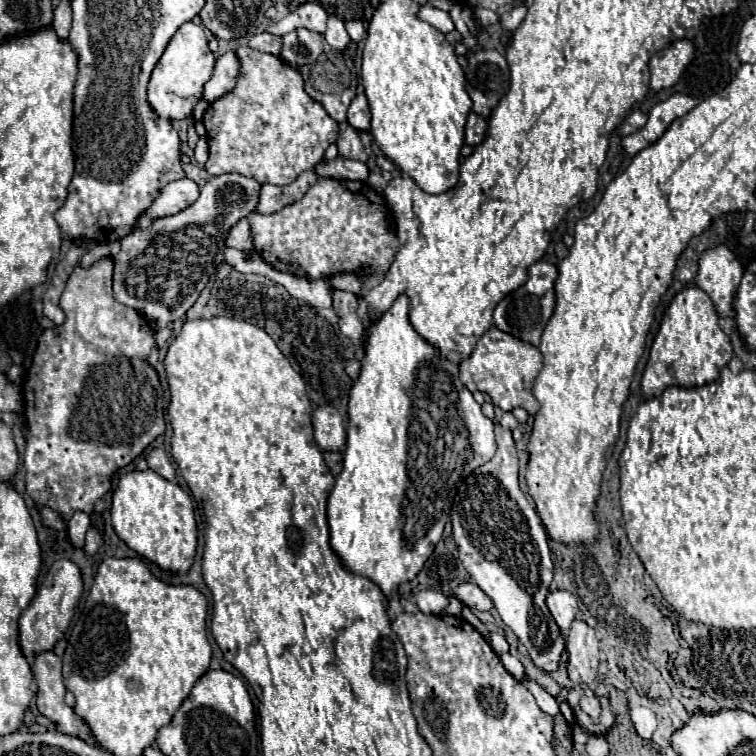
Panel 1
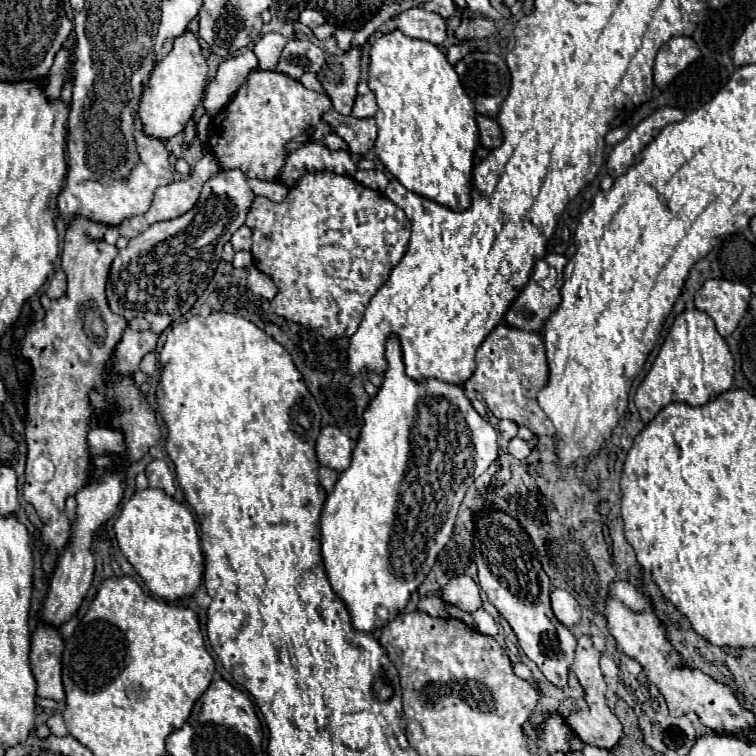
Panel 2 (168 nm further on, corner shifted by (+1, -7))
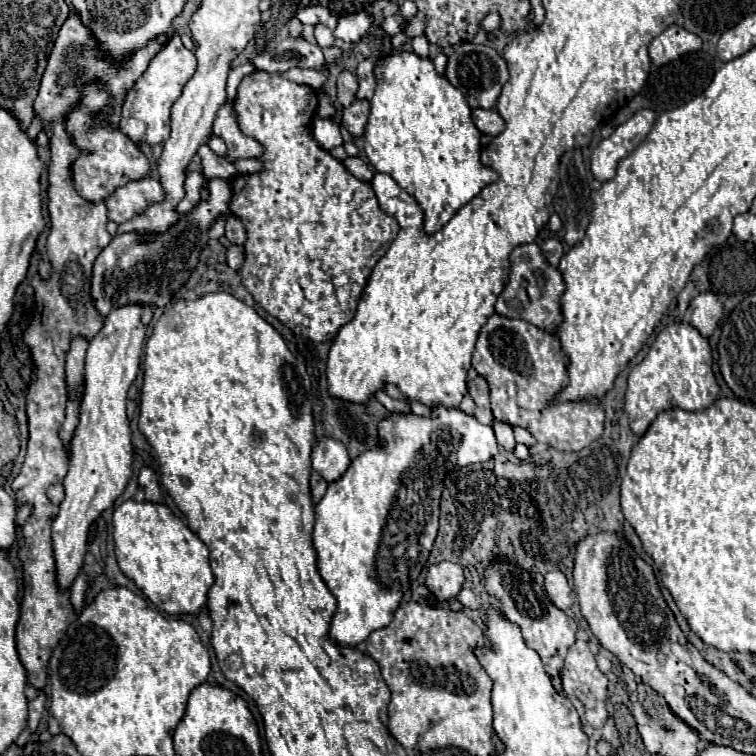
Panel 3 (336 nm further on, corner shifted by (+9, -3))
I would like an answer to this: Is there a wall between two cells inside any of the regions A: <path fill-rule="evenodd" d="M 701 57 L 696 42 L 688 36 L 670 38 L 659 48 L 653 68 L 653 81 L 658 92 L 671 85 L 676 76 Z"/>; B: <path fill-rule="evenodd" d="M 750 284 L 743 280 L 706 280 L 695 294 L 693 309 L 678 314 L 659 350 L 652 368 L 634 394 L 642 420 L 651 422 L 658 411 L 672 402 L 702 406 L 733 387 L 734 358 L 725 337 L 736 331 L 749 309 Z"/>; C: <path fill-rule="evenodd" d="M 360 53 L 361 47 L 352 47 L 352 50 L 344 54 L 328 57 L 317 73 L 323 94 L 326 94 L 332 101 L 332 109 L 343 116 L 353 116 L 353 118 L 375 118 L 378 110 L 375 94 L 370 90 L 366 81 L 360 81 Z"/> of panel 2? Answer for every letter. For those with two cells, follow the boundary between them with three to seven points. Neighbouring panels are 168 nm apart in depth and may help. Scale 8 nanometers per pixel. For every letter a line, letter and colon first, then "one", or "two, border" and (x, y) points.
A: one
B: two, border (694, 305), (697, 309), (702, 309), (710, 317), (714, 322), (714, 327), (724, 337)
C: two, border (359, 80), (355, 88), (356, 95), (351, 114)

